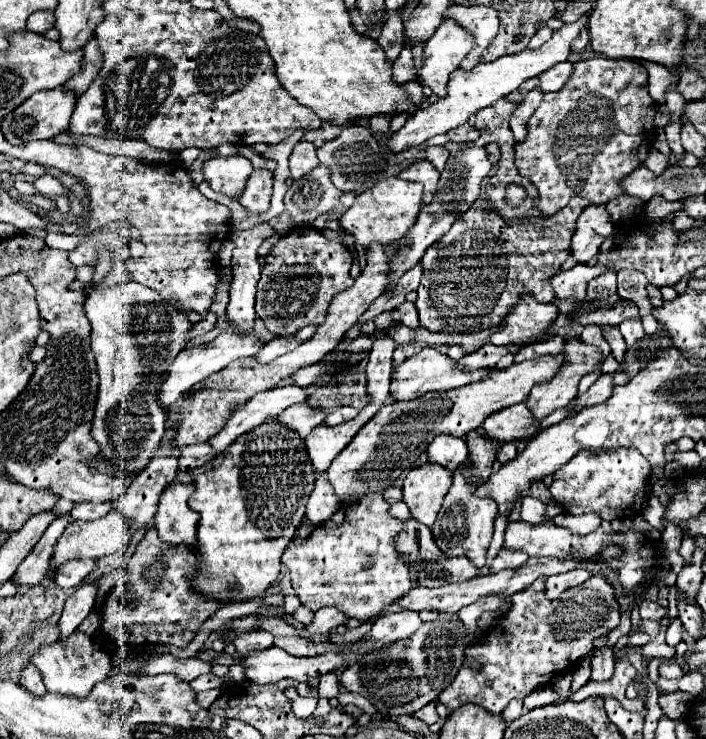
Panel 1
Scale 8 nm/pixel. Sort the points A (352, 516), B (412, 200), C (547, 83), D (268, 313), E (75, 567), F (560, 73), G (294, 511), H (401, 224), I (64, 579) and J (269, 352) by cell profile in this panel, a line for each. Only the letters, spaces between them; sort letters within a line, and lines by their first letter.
A
B H
C F
D
E I
G
J

